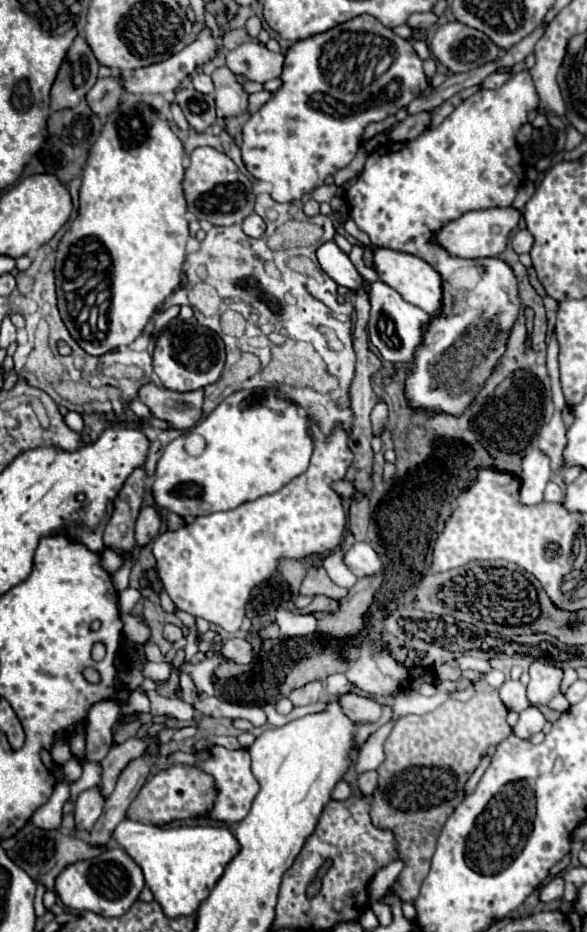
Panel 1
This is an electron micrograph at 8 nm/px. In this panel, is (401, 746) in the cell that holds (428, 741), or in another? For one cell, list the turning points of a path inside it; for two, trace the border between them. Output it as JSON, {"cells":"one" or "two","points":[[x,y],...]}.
{"cells":"one","points":[[414,735]]}

